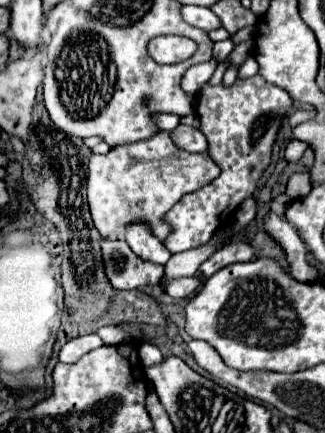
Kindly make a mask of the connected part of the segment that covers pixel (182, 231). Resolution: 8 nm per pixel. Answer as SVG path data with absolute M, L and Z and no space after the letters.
M226 60L219 62L213 76L204 84L196 98L196 114L200 118L200 130L208 138L210 158L220 166L220 176L208 186L186 194L168 214L166 220L174 228L164 246L174 252L184 252L206 244L218 228L228 222L228 216L250 198L258 186L260 176L270 166L272 146L280 132L282 120L294 110L294 100L290 94L270 82L260 74L244 80L236 80L232 86L219 84L226 70Z

